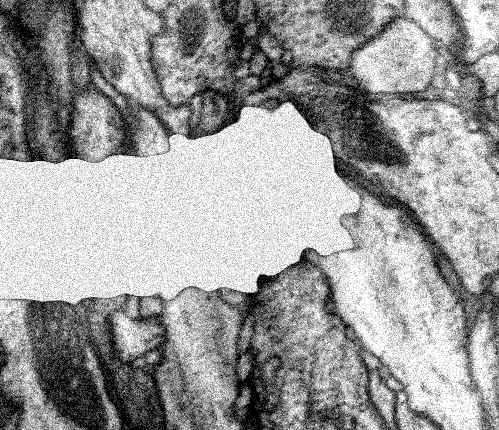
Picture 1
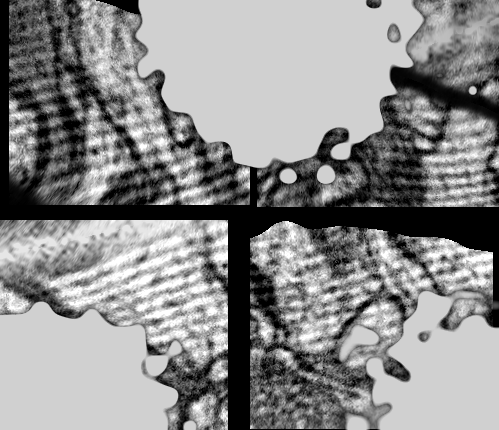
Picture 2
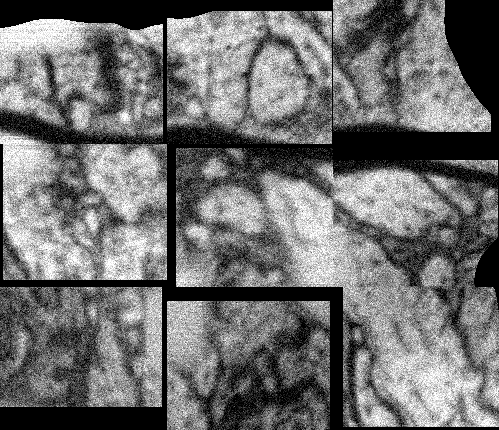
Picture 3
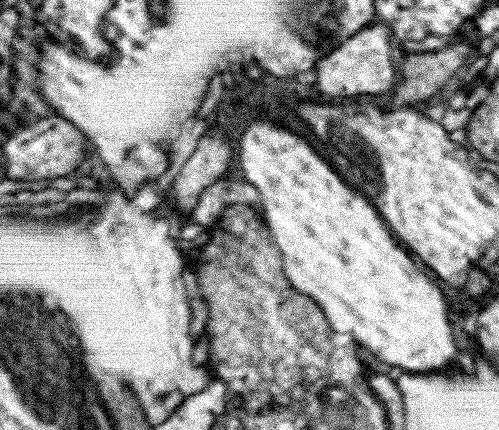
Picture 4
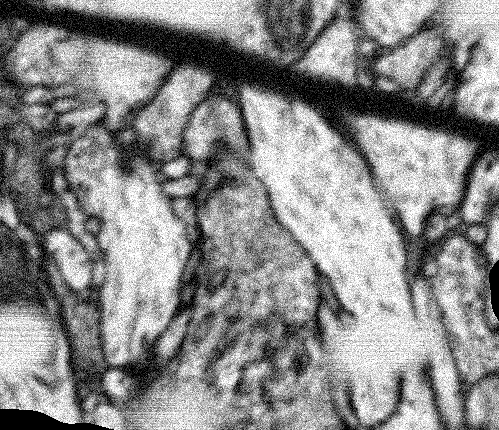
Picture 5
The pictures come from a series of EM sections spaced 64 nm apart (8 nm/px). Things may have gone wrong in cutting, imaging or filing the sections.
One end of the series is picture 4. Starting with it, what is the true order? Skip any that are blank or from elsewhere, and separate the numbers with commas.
4, 5, 1, 2, 3

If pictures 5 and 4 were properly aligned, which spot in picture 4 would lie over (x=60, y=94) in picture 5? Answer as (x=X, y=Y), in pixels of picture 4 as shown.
(x=77, y=178)

